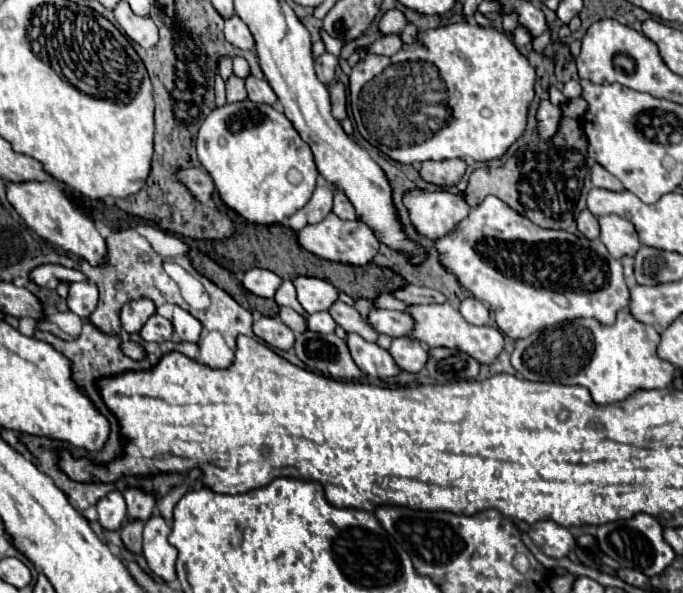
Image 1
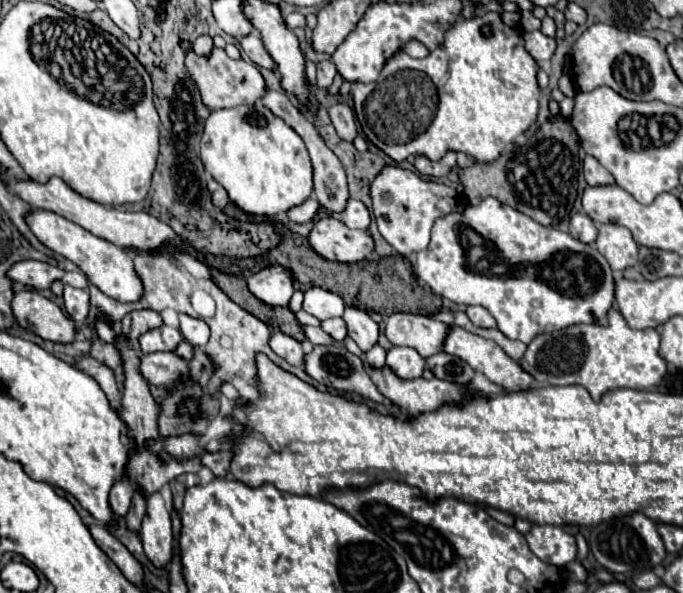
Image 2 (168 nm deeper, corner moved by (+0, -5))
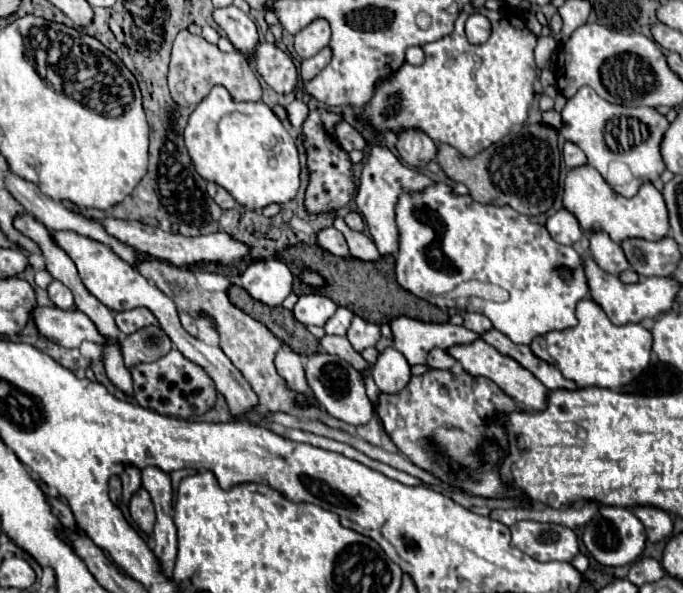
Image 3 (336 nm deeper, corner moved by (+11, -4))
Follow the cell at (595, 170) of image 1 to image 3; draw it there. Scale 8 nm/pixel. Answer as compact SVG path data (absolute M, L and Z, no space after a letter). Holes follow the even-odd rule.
M570 141L564 143L562 155L564 155L564 161L566 161L568 167L580 167L580 165L586 165L586 155L584 155L584 151L580 151L580 147L576 147L576 145L570 143Z

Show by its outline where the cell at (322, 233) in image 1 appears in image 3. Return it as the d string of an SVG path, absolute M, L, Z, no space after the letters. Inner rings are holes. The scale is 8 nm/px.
M328 227L328 229L318 233L318 245L324 247L326 251L330 251L336 257L350 257L350 251L348 251L344 235L334 227Z

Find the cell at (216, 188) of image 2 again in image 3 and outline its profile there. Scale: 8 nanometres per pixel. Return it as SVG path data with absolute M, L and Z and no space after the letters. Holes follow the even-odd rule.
M208 183L208 195L212 195L212 199L214 199L222 209L234 209L234 207L236 207L236 199L234 199L226 189L222 189L222 187L216 185L216 183Z

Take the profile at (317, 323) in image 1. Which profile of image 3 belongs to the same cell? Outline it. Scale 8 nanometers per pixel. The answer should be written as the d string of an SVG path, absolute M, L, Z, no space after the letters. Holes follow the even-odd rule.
M338 307L336 315L334 315L332 319L328 319L328 323L324 325L324 331L326 331L328 335L340 335L340 337L344 337L346 331L348 331L348 327L350 327L352 317L354 317L354 313L352 313L350 309Z

